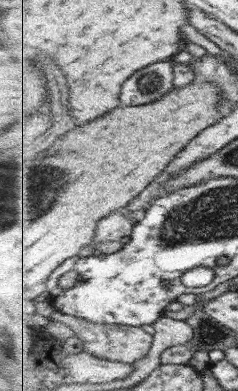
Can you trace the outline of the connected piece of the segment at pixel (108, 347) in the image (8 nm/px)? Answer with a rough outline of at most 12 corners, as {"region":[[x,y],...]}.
{"region":[[52,309],[84,350],[131,364],[146,357],[152,335],[140,327],[94,323]]}

